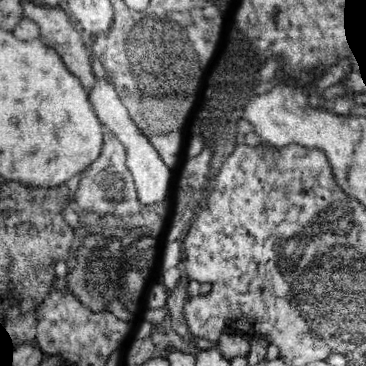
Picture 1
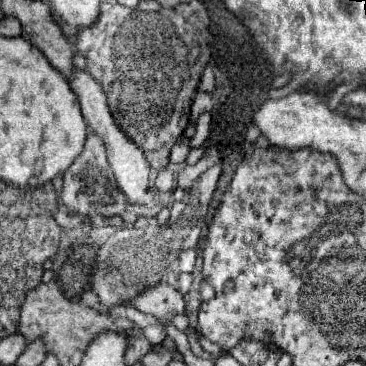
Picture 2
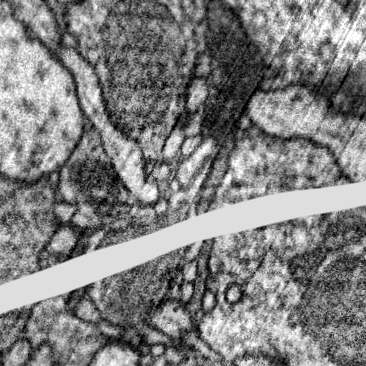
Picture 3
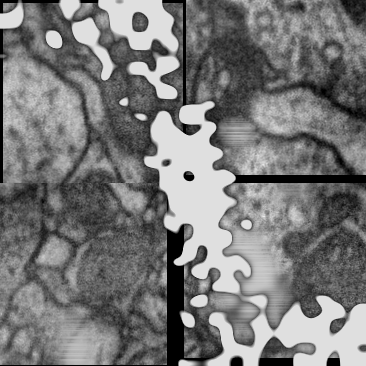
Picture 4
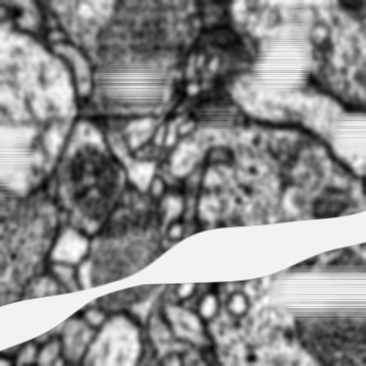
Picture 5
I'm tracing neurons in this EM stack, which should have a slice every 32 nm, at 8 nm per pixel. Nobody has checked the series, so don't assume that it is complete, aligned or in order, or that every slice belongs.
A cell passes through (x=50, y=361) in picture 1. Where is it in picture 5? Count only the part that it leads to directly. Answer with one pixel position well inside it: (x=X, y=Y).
(x=48, y=354)

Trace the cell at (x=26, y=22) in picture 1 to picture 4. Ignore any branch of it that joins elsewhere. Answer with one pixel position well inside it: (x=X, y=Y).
(x=8, y=36)

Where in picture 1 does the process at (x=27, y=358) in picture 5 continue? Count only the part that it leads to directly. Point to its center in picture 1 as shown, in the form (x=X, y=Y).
(x=26, y=358)

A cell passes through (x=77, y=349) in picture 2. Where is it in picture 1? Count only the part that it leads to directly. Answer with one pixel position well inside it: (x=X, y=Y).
(x=66, y=328)

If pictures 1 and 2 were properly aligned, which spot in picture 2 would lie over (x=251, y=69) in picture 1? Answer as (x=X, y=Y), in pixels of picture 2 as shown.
(x=270, y=75)

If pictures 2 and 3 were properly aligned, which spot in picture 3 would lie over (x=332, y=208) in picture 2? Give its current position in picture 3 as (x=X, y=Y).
(x=336, y=221)

